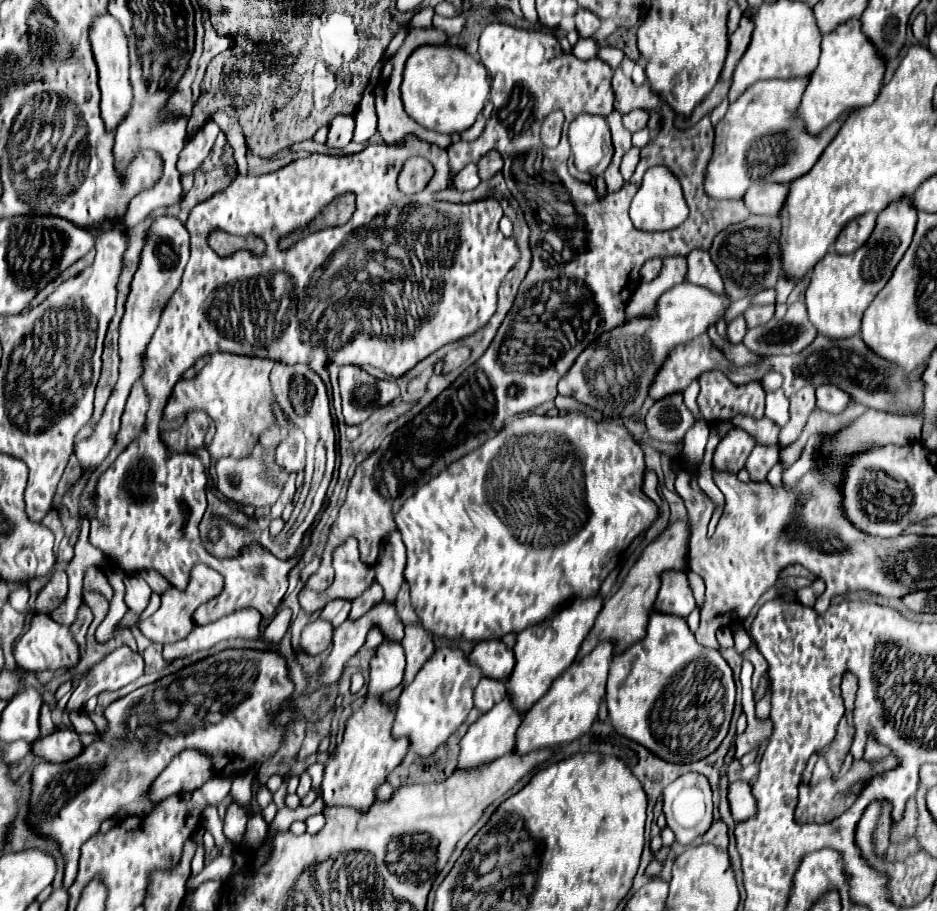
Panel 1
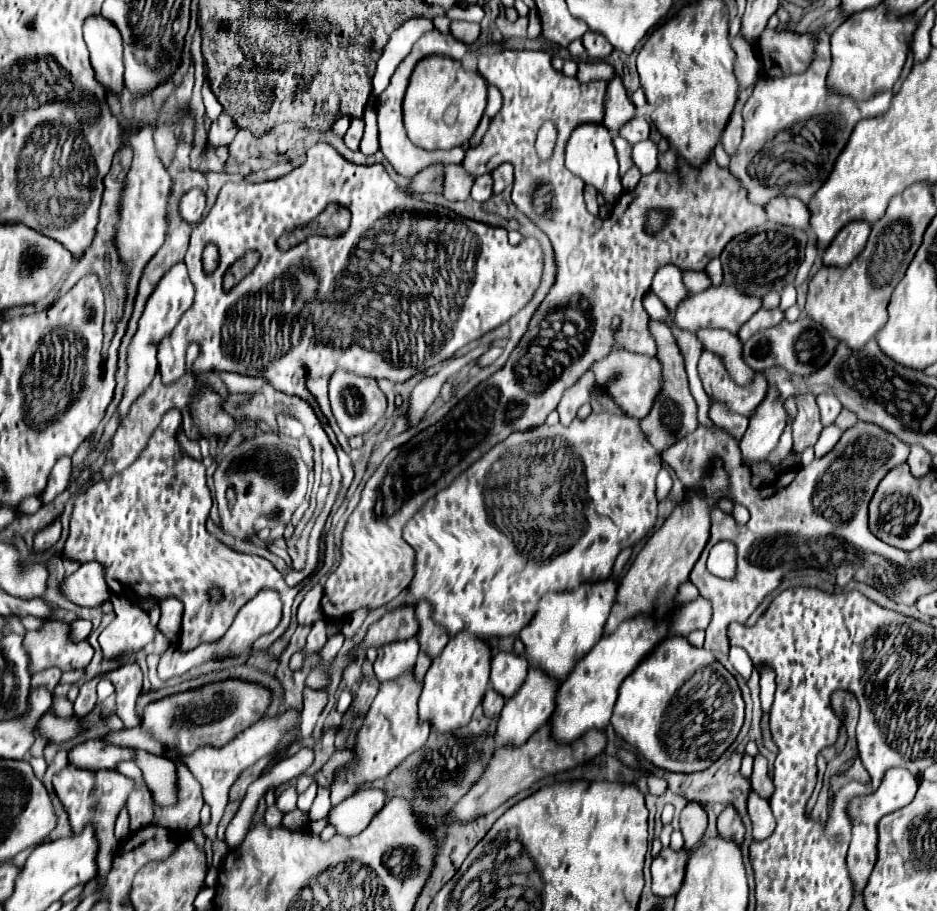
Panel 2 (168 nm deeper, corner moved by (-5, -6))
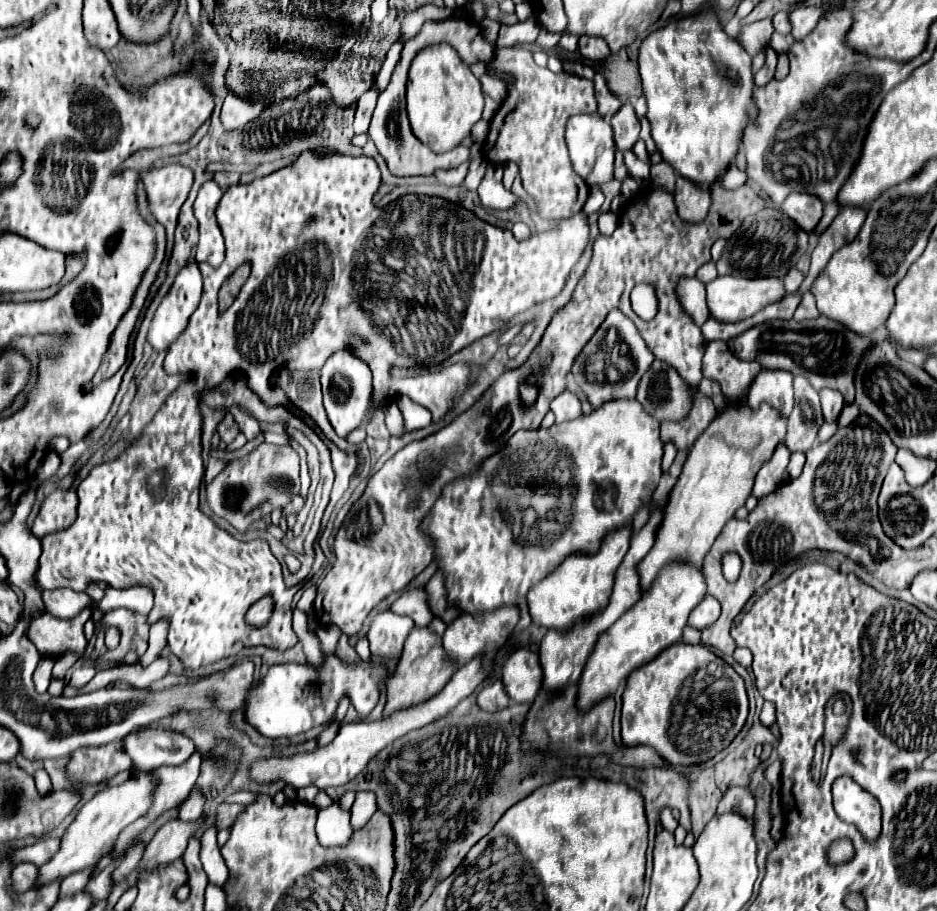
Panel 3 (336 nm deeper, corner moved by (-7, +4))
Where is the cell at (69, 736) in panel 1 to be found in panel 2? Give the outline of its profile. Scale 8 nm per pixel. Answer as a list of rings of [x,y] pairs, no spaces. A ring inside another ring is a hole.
[[[89,739],[71,747],[67,757],[79,769],[115,769],[119,761],[133,759],[133,749],[111,745],[103,739]]]

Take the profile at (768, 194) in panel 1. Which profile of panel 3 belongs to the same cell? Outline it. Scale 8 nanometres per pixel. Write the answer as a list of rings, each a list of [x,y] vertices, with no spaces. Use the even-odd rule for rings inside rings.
[[[791,193],[783,201],[781,211],[789,215],[801,229],[807,229],[807,233],[811,233],[823,215],[823,201],[809,193]]]

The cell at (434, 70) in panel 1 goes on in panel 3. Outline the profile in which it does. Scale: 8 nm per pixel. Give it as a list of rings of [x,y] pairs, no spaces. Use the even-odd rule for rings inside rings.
[[[431,45],[415,55],[407,75],[407,113],[413,135],[435,153],[447,153],[457,147],[481,119],[481,83],[451,45]]]

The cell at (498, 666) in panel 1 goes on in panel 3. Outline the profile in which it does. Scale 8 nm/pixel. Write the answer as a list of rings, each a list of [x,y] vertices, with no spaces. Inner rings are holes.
[[[527,646],[519,647],[503,665],[503,685],[511,701],[515,703],[533,703],[541,685],[543,669],[539,655]]]

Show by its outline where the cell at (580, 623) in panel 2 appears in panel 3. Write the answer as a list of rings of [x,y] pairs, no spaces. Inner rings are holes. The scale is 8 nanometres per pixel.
[[[629,525],[627,529],[619,529],[619,533],[607,533],[607,537],[603,537],[599,553],[591,557],[587,557],[587,553],[575,553],[575,557],[567,557],[567,561],[563,561],[563,565],[559,565],[555,573],[549,573],[543,581],[539,581],[539,585],[535,585],[527,593],[533,623],[547,629],[567,631],[575,625],[577,619],[585,619],[601,611],[607,605],[609,595],[613,591],[615,569],[621,565],[629,549],[629,539],[631,539]]]

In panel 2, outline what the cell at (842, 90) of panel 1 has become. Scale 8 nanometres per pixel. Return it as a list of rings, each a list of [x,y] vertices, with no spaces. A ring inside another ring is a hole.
[[[885,5],[865,9],[847,17],[831,35],[833,65],[827,75],[829,95],[841,95],[855,101],[867,101],[879,91],[893,89],[907,59],[909,41],[917,23],[913,15],[889,19]]]

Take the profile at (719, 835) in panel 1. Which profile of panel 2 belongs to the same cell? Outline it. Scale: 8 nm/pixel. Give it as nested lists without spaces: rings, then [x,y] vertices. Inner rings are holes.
[[[727,807],[719,815],[719,819],[717,819],[717,831],[719,831],[721,839],[729,839],[729,841],[741,845],[743,835],[745,835],[745,827],[743,827],[743,823],[741,823],[741,819],[735,813],[733,807]]]

